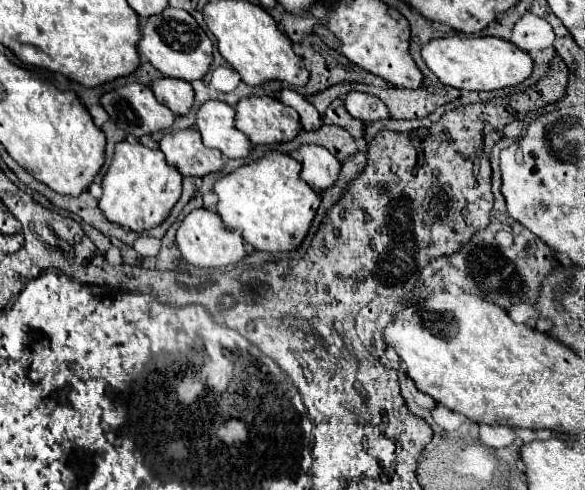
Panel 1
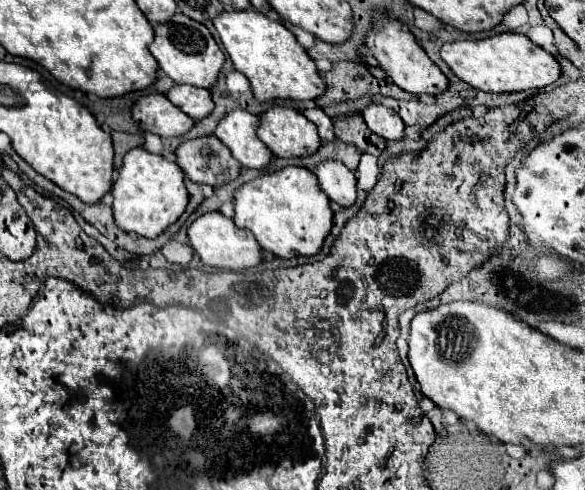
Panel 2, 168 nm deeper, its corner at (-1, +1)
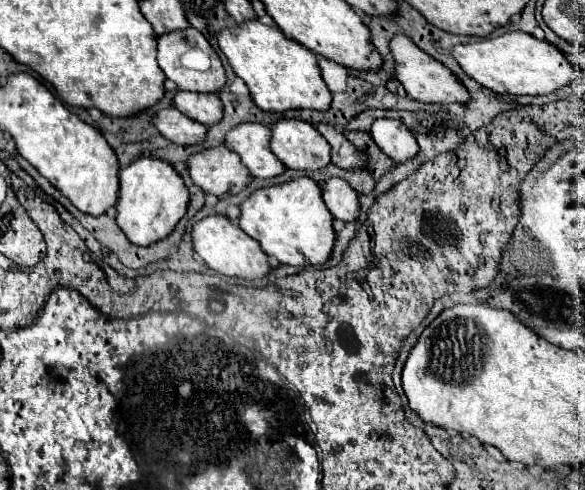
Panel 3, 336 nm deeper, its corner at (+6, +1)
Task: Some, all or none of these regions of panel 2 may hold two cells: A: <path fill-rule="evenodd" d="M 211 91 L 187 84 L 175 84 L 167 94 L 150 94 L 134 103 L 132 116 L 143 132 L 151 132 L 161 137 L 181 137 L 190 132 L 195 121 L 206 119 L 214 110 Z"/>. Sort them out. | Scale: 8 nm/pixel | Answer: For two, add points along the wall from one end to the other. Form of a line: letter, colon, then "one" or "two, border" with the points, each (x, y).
A: two, border (165, 94), (177, 107), (195, 120)

